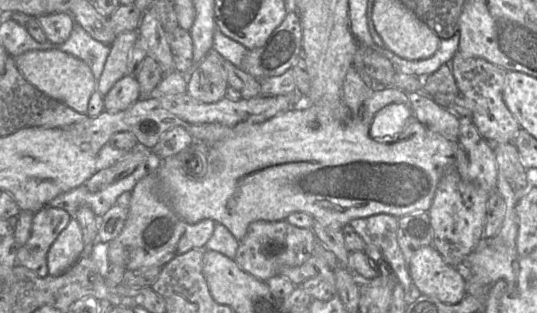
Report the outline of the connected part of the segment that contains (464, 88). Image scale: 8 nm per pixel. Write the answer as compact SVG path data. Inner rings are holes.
M457 54L449 64L459 90L458 95L464 98L464 108L469 110L469 114L462 117L469 117L489 142L512 143L521 128L503 100L503 87L508 71L484 59L463 58Z

